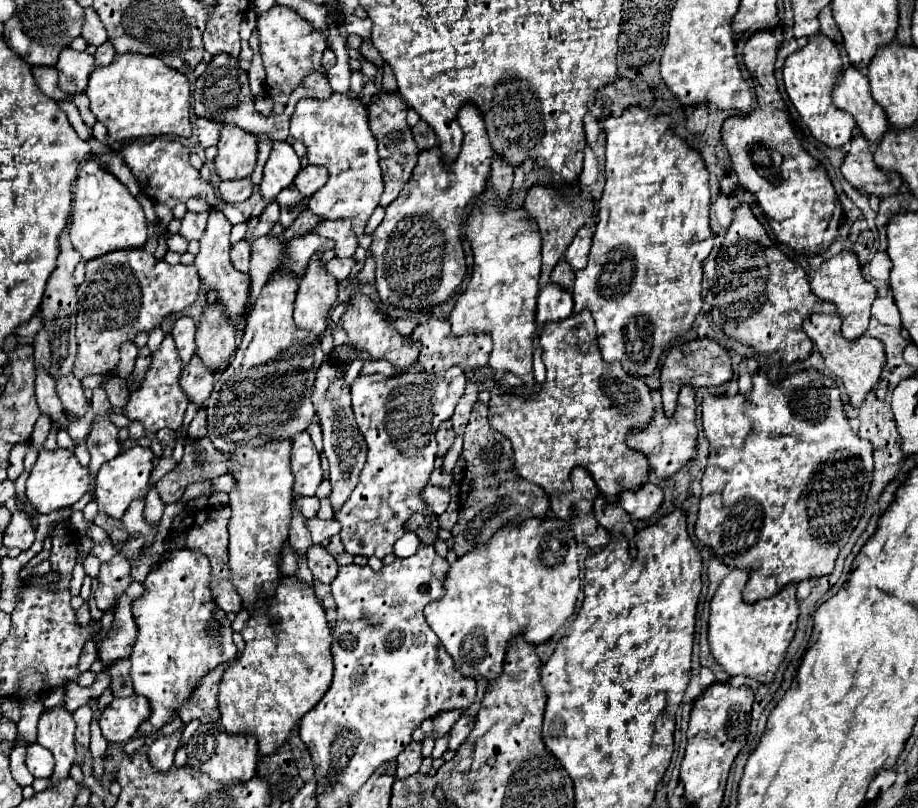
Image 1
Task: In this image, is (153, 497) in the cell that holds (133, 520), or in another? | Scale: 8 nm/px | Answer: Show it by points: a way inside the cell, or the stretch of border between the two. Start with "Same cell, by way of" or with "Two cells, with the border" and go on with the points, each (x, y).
Two cells, with the border (144, 499), (145, 520), (148, 521), (149, 524), (157, 525)

